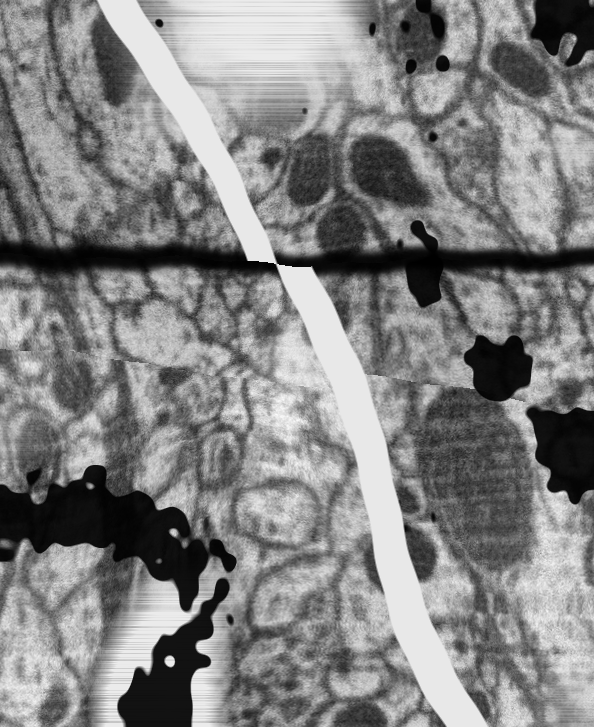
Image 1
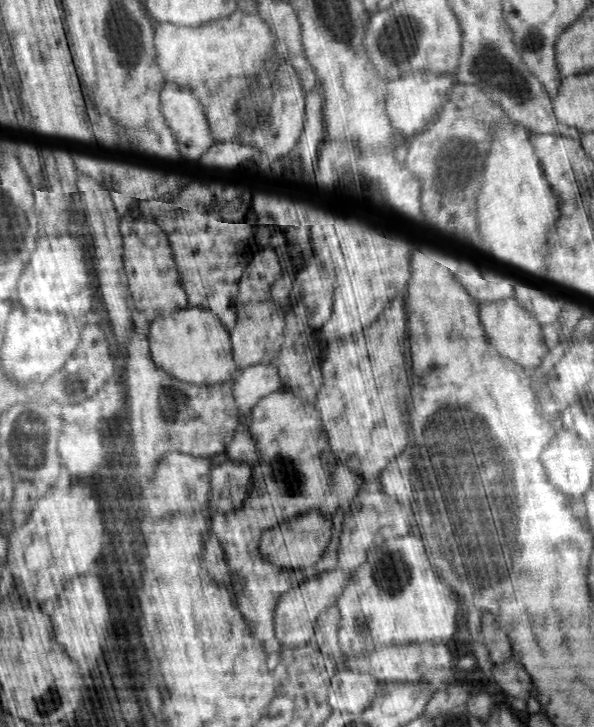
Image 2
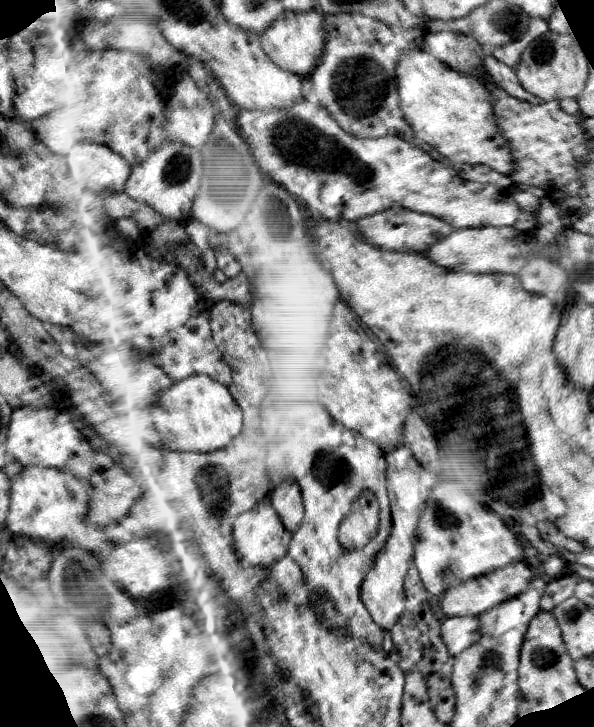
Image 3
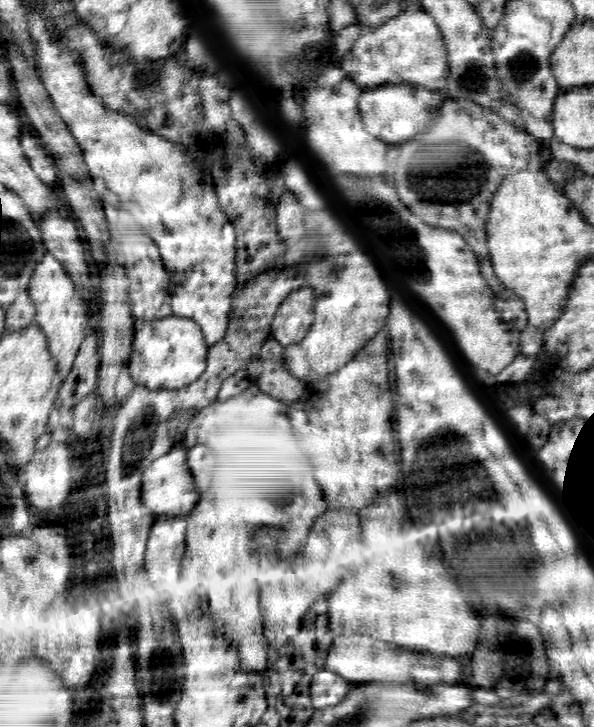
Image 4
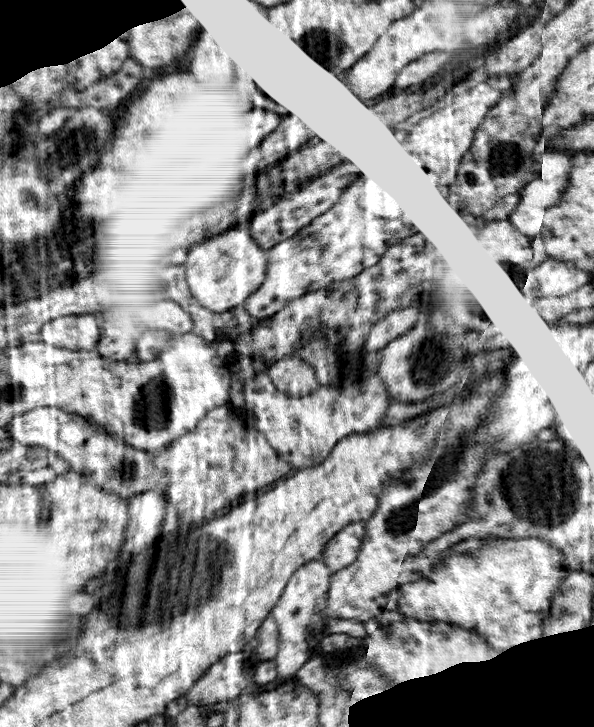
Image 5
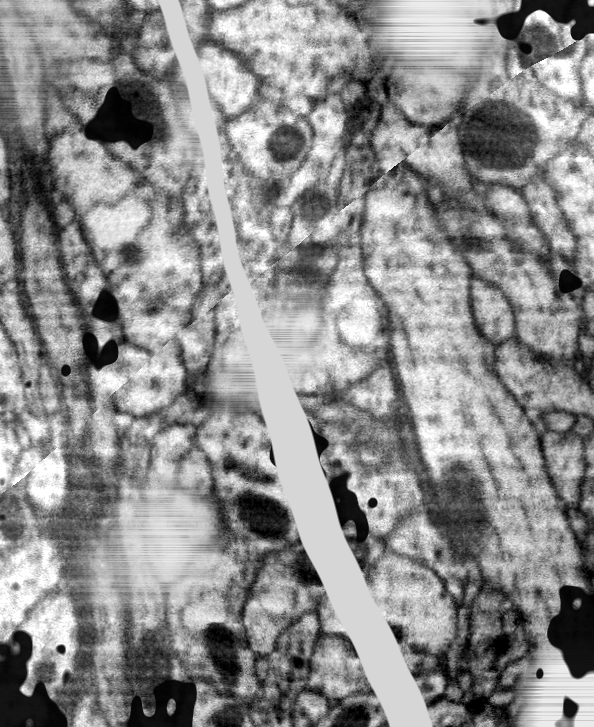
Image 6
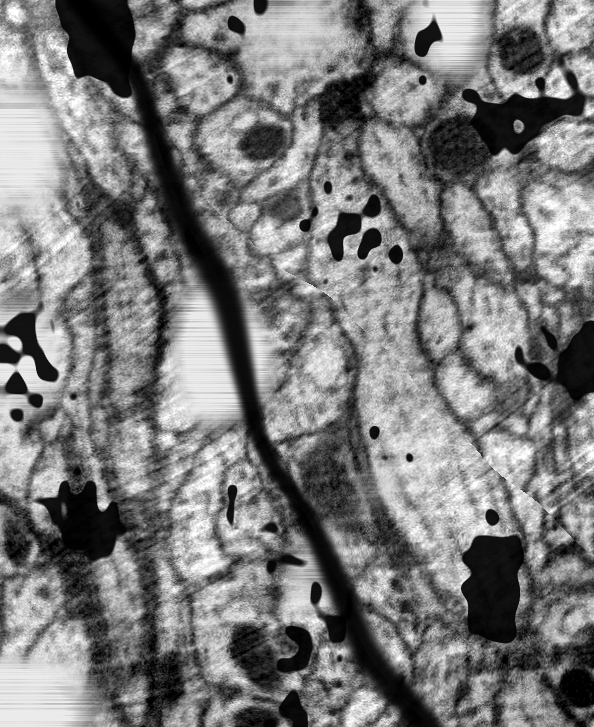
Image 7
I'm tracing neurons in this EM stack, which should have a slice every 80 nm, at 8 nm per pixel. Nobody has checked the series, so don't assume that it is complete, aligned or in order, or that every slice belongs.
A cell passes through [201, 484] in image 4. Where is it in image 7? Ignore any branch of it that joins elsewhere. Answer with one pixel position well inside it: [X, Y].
[242, 486]

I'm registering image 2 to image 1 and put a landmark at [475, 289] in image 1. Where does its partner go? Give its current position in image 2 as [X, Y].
[495, 306]

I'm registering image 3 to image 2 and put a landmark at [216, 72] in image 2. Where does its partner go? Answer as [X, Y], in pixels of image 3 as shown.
[97, 114]

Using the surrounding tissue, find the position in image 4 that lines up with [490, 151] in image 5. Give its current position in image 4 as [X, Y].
[136, 101]

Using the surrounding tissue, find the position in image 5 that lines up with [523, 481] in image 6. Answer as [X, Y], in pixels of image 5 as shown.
[200, 639]

